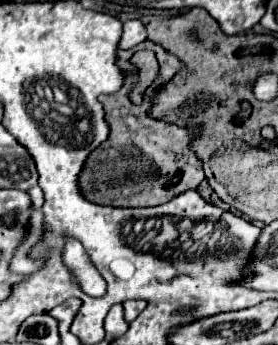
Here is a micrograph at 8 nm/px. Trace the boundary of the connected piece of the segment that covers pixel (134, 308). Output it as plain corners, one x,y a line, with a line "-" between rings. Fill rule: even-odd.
127,300
125,302
125,318
127,318
127,322
135,320
145,310
145,306
147,306
145,300

